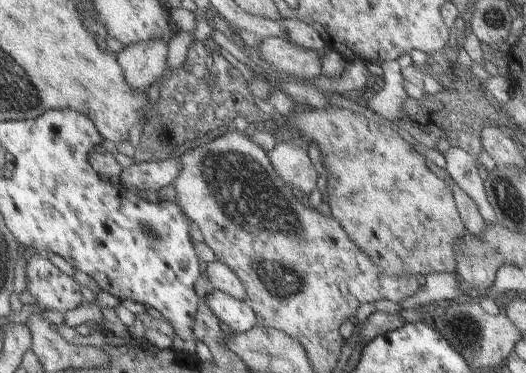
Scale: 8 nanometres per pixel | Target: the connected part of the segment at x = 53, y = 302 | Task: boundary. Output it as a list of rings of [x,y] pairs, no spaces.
[[[45,253],[35,254],[28,261],[28,291],[25,293],[25,300],[42,311],[51,310],[65,313],[79,308],[85,304],[83,297],[83,286],[69,274],[65,274],[57,264],[53,264]]]

